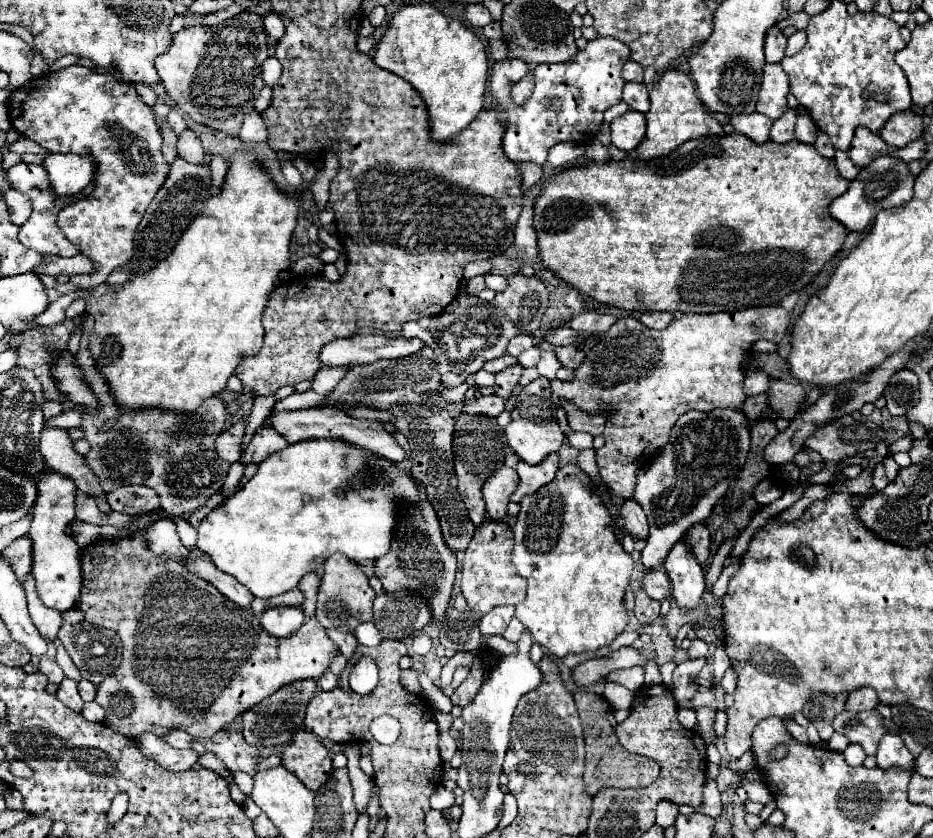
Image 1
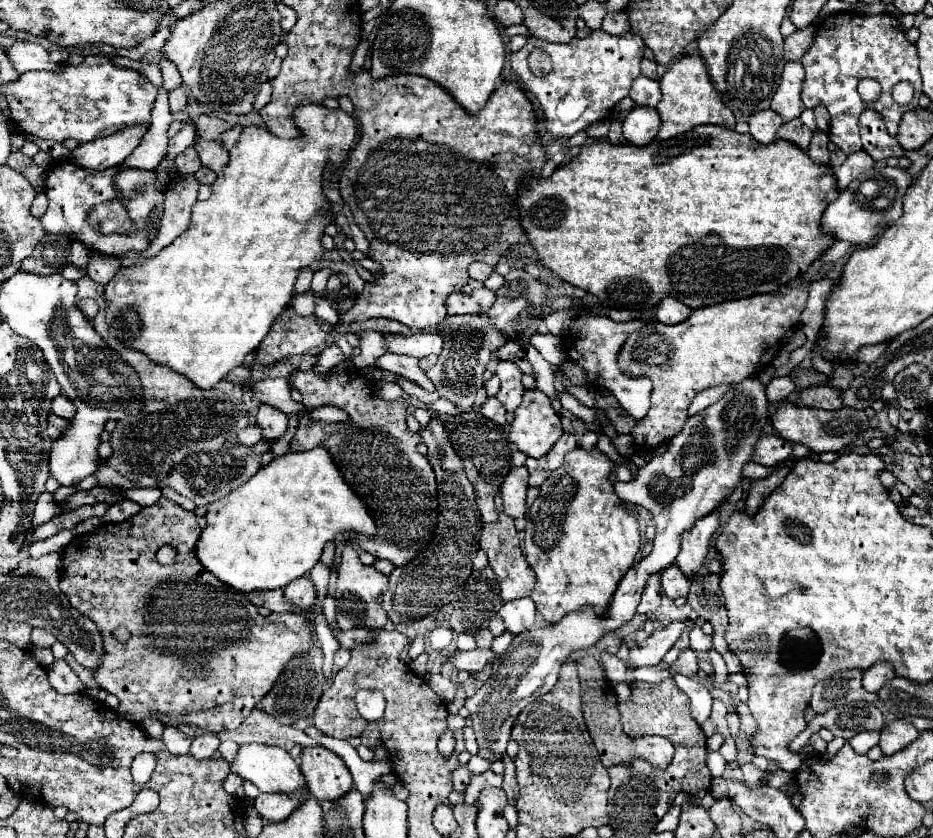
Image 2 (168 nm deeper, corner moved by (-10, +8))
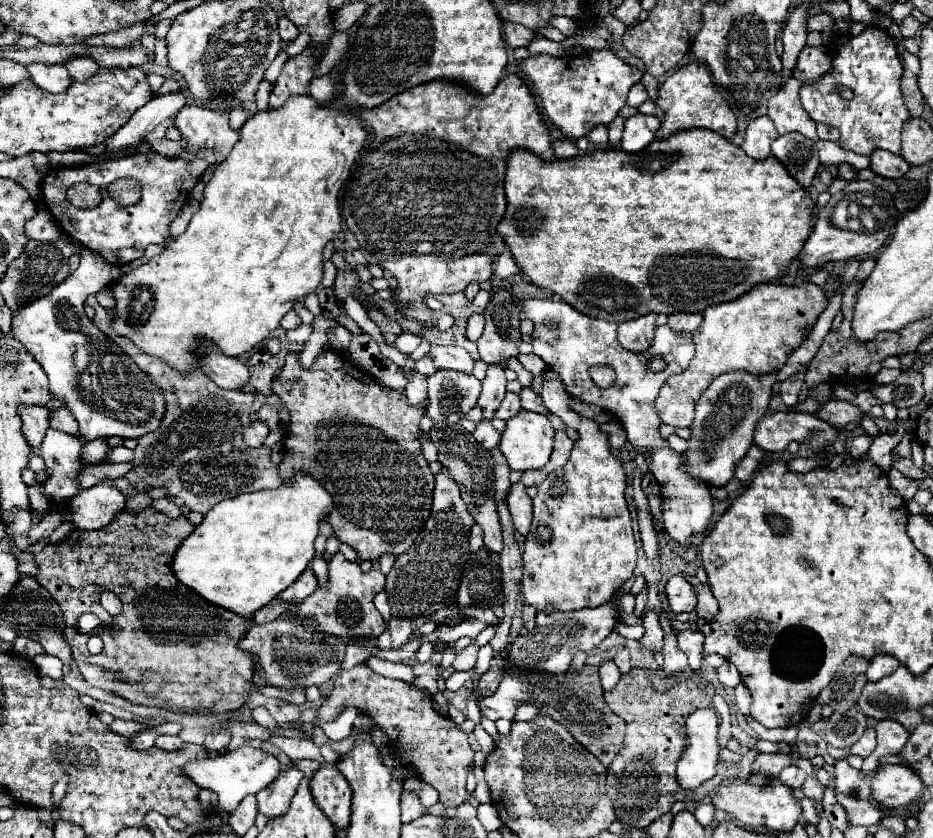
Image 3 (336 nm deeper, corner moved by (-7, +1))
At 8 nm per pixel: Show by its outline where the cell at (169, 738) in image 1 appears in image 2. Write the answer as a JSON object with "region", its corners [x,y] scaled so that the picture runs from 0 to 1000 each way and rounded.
{"region":[[[177,866],[173,883],[177,885],[177,890],[179,890],[179,895],[183,900],[200,900],[203,897],[203,890],[207,885],[207,881],[203,881],[200,876],[196,876],[188,866]]]}

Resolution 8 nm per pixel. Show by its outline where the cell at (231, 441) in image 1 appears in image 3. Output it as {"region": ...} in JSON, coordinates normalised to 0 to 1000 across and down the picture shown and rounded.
{"region":[[[270,502],[264,512],[262,512],[262,526],[266,533],[281,533],[283,524],[287,521],[287,510],[283,505]]]}

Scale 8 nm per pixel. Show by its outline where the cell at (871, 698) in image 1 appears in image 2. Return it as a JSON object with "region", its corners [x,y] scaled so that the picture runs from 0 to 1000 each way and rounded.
{"region":[[[949,790],[936,792],[931,800],[925,802],[925,821],[927,821],[929,826],[940,826],[940,823],[953,811],[951,804],[961,807],[961,804],[957,802],[957,795],[955,795],[955,792],[949,792]]]}

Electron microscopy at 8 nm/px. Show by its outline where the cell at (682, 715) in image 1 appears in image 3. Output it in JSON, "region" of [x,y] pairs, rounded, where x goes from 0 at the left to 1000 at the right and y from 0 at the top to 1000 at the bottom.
{"region":[[[763,844],[746,846],[735,858],[737,891],[727,911],[727,934],[735,942],[746,942],[757,930],[767,925],[770,911],[770,856]]]}

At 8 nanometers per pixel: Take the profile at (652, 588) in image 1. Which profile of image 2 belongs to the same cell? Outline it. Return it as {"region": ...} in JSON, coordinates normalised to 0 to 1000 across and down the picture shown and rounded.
{"region":[[[719,673],[708,683],[708,702],[711,702],[711,709],[723,716],[728,711],[738,709],[738,692],[730,687],[730,678],[726,678],[726,673]]]}

